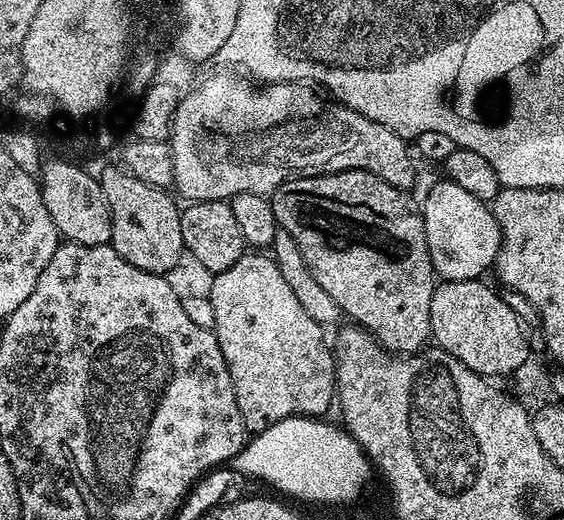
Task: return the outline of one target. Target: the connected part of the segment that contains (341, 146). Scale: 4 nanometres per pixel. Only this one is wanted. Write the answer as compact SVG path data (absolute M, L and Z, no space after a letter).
M228 73L232 74L210 75L189 94L185 93L176 106L170 145L174 160L174 190L181 199L188 198L184 200L189 203L223 202L242 192L268 196L292 178L313 178L343 170L368 170L386 180L386 184L394 184L394 188L413 189L416 182L413 151L409 143L390 132L390 128L354 112L354 108L342 105L303 82L253 84L239 73Z

